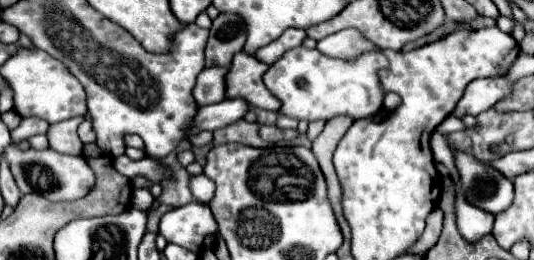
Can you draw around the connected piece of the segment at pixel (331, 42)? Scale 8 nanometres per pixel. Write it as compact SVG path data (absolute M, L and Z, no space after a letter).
M347 28L343 32L335 32L317 42L317 50L331 58L355 58L359 52L367 52L371 42L355 28Z

